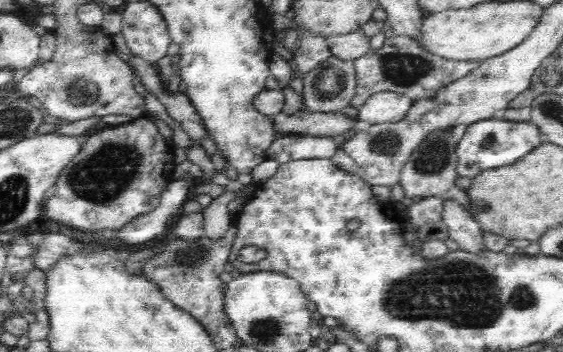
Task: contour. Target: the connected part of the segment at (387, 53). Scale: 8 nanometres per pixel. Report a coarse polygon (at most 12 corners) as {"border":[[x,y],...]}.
{"border":[[410,37],[386,38],[354,60],[351,104],[393,91],[433,98],[474,62],[428,53]]}

